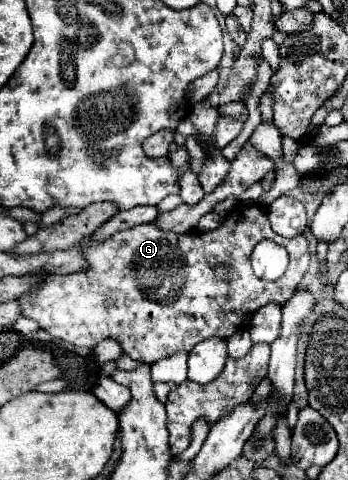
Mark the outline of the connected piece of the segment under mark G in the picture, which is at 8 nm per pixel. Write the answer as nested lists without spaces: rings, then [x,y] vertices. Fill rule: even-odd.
[[[242,203],[236,207],[242,207],[242,211],[240,209],[230,211],[224,217],[222,225],[214,231],[174,233],[174,231],[160,231],[156,223],[142,223],[118,231],[106,241],[94,241],[86,237],[80,247],[80,253],[88,265],[70,275],[44,275],[42,279],[38,279],[30,287],[30,291],[26,291],[16,299],[22,309],[22,317],[36,321],[40,329],[46,331],[48,335],[72,343],[76,347],[96,347],[100,341],[114,337],[122,343],[122,351],[126,355],[130,355],[132,359],[140,359],[144,363],[156,363],[158,359],[164,359],[180,349],[192,351],[192,347],[202,339],[232,337],[240,329],[242,315],[246,311],[254,313],[256,309],[272,301],[282,305],[292,295],[294,287],[298,287],[300,279],[308,269],[308,259],[310,259],[308,243],[304,235],[284,239],[270,229],[268,215],[260,205]],[[262,239],[272,239],[280,243],[282,247],[286,247],[290,255],[290,265],[284,277],[276,281],[258,279],[250,271],[250,253],[254,245]],[[216,263],[226,263],[234,267],[234,275],[230,277],[230,281],[222,281],[214,277],[212,267]]]

